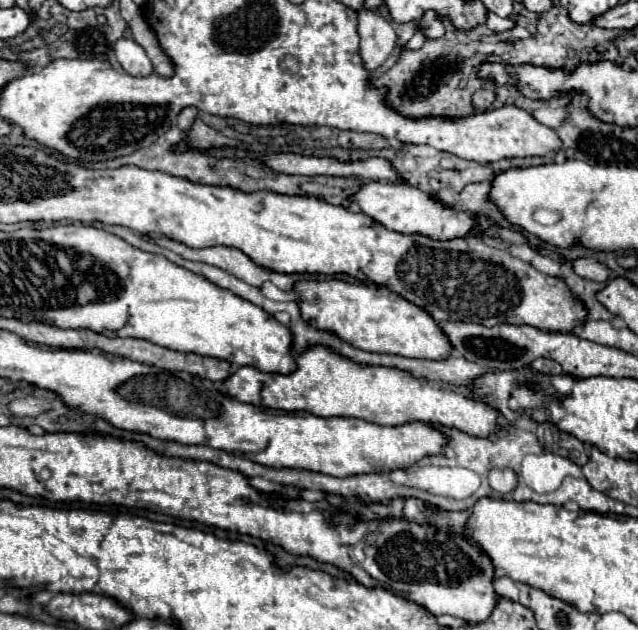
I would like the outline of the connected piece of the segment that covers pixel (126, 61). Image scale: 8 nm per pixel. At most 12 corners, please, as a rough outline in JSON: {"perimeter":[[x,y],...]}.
{"perimeter":[[119,39],[115,55],[133,77],[145,77],[153,65],[145,49]]}

